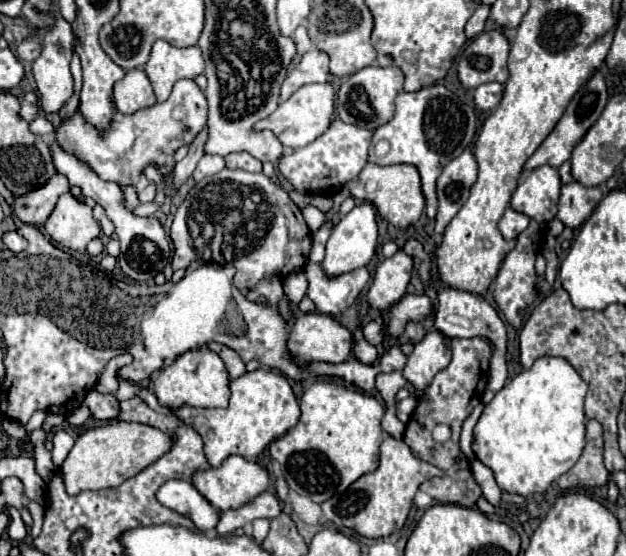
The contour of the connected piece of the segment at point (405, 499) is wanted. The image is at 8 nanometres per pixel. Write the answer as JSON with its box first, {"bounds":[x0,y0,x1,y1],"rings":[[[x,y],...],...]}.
{"bounds":[321,436,441,538],"rings":[[[389,436],[381,444],[379,468],[375,472],[363,474],[343,494],[333,496],[321,504],[321,510],[323,510],[321,524],[333,522],[335,526],[351,528],[365,538],[391,536],[393,532],[403,528],[419,486],[425,480],[433,478],[435,472],[441,472],[441,470],[429,462],[415,458],[403,440],[395,440]]]}

